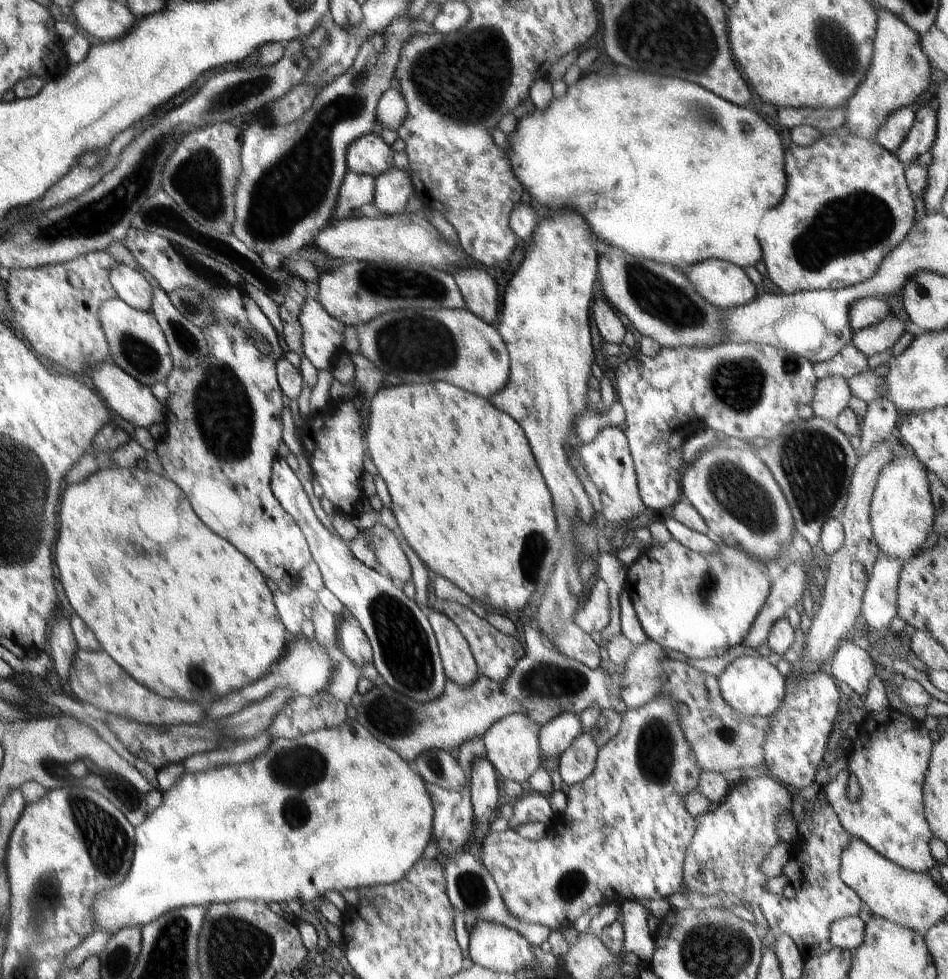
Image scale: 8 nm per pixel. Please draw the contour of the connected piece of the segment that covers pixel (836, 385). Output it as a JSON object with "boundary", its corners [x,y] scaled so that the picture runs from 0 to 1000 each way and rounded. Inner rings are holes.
{"boundary":[[[876,384],[865,388],[860,395],[860,404],[854,413],[859,426],[880,432],[895,417],[899,400],[888,384]]]}

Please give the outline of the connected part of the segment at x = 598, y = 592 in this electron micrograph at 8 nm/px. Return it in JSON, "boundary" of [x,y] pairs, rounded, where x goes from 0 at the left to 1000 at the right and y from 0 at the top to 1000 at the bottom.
{"boundary":[[[632,590],[621,598],[618,607],[618,619],[607,628],[607,637],[620,649],[635,647],[643,635],[645,619],[642,617],[642,602]]]}

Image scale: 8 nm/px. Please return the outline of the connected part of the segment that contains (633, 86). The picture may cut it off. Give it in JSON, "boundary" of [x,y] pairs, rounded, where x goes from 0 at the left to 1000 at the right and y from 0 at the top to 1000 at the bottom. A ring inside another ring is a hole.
{"boundary":[[[649,72],[639,76],[614,77],[608,86],[598,90],[595,98],[584,99],[578,106],[578,110],[572,113],[565,111],[561,116],[549,121],[544,133],[535,141],[538,151],[533,155],[540,170],[541,180],[549,186],[550,192],[555,194],[568,208],[572,208],[574,212],[584,212],[584,215],[593,212],[607,216],[615,222],[621,237],[628,244],[633,243],[635,248],[646,249],[666,261],[703,270],[723,280],[726,280],[726,275],[730,270],[748,265],[764,266],[783,275],[795,273],[804,267],[805,258],[799,243],[804,219],[810,212],[818,212],[825,205],[830,187],[826,176],[828,153],[825,150],[825,143],[821,135],[793,110],[789,112],[783,108],[774,108],[728,83],[700,80],[694,76],[684,76],[679,72],[660,72],[660,76],[654,76],[654,72]],[[641,202],[646,202],[652,210],[643,208]]]}

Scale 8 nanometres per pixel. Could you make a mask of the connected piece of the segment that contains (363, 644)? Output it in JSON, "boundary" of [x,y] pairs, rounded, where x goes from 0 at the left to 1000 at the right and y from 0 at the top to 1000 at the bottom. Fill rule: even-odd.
{"boundary":[[[361,635],[355,646],[355,655],[363,664],[363,668],[376,678],[382,680],[386,676],[393,676],[390,656],[380,639],[373,639],[369,635]]]}

